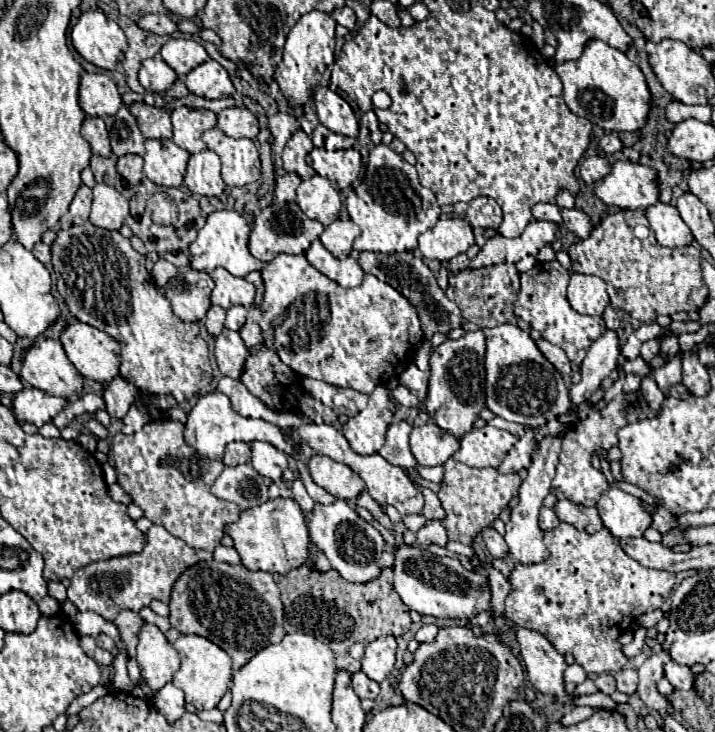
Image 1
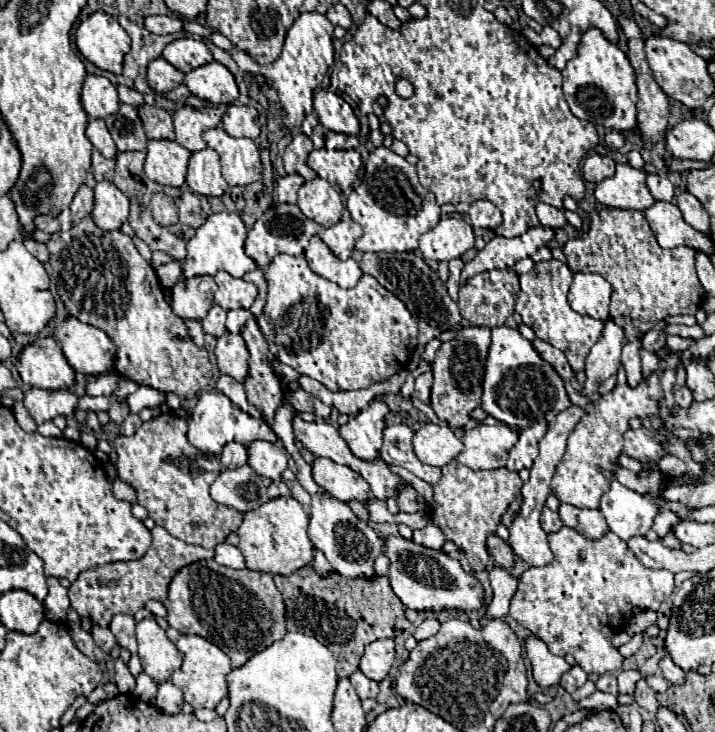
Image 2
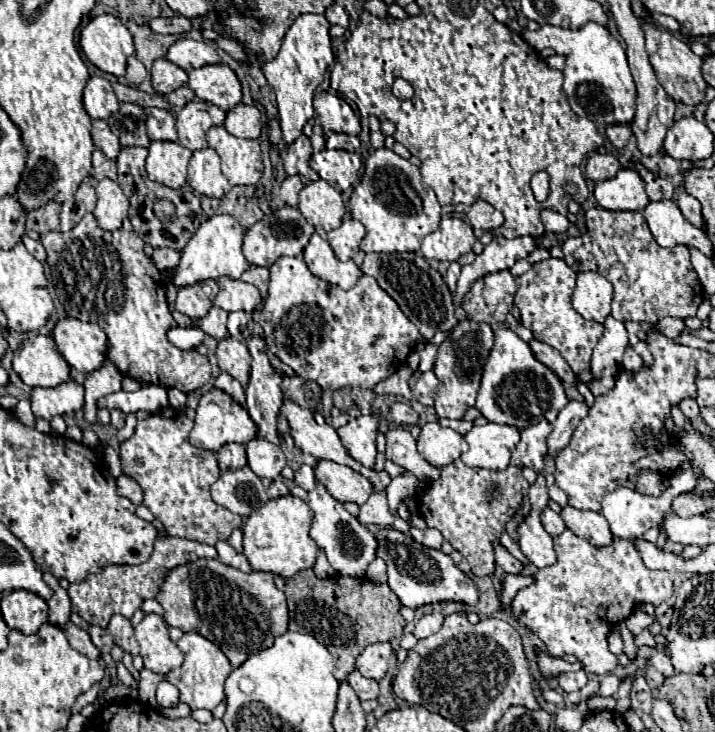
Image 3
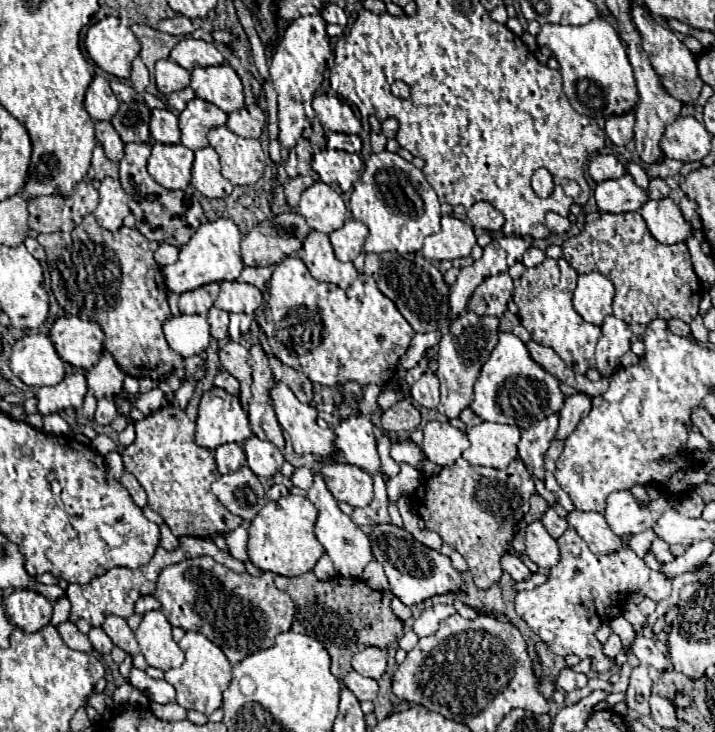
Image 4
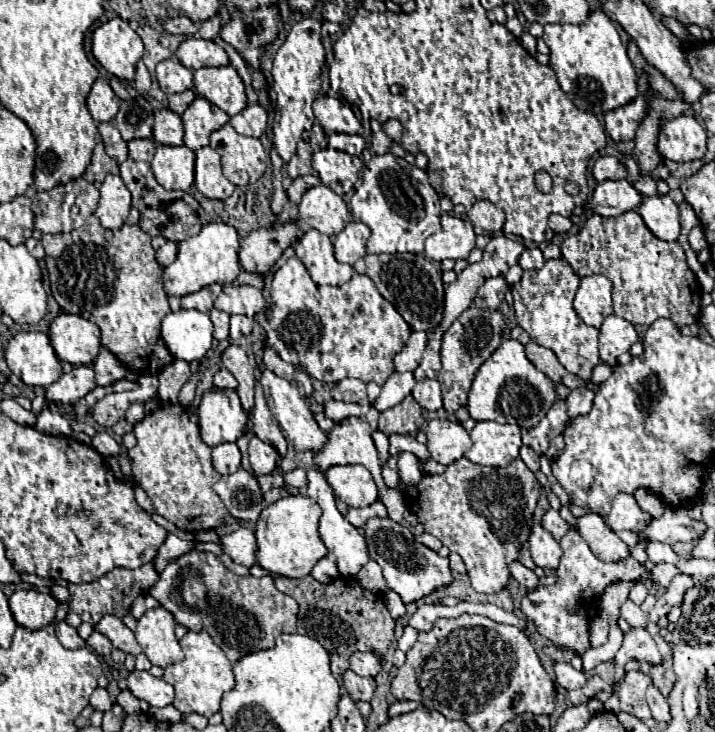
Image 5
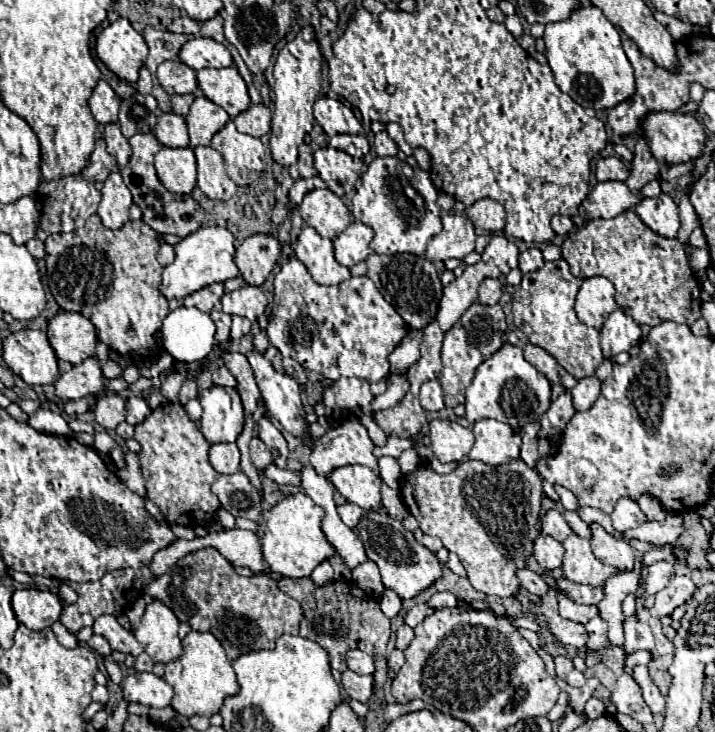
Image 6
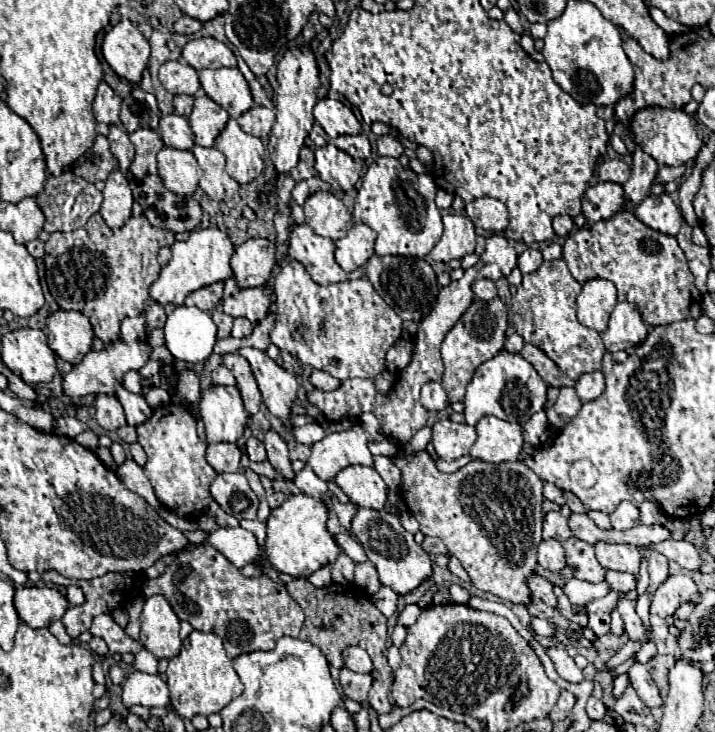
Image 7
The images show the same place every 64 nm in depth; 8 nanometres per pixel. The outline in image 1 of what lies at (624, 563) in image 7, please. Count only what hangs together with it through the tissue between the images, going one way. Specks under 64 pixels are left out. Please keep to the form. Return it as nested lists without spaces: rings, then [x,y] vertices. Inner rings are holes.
[[[558,500],[556,506],[554,506],[554,512],[560,518],[560,522],[568,522],[568,524],[576,526],[578,530],[584,530],[584,532],[590,532],[590,534],[604,528],[596,508],[572,504],[572,500]]]

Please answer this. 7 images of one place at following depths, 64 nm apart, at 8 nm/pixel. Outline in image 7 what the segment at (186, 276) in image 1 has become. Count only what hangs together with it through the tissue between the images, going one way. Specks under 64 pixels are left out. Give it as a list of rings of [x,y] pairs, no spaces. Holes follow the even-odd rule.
[[[222,282],[204,286],[204,288],[192,292],[192,294],[186,298],[186,306],[196,306],[196,308],[200,308],[202,312],[210,312],[210,310],[214,310],[216,304],[222,300],[222,288],[224,288]]]

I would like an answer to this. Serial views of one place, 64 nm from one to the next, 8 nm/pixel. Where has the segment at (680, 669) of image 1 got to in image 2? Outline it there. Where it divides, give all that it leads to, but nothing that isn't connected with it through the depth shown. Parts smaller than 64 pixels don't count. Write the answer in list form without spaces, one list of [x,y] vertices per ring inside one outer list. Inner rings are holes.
[[[664,658],[664,660],[660,662],[660,666],[662,666],[662,674],[664,674],[664,678],[666,678],[668,682],[672,682],[672,684],[684,684],[686,672],[682,672],[670,658]]]

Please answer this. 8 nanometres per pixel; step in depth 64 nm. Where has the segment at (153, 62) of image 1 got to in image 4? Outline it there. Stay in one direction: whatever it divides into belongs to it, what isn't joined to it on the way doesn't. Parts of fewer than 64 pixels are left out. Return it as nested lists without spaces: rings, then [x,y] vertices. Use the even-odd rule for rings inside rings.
[[[168,58],[156,62],[156,74],[154,76],[156,76],[156,88],[164,96],[168,96],[176,90],[182,90],[190,84],[190,72]]]

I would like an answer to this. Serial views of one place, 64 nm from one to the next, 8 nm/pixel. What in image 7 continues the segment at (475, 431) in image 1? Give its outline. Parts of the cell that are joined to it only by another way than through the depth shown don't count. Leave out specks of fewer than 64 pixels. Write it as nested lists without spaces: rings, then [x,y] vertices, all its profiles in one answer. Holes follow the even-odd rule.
[[[484,416],[476,424],[476,442],[470,456],[482,462],[516,462],[522,452],[522,428],[496,416]]]

